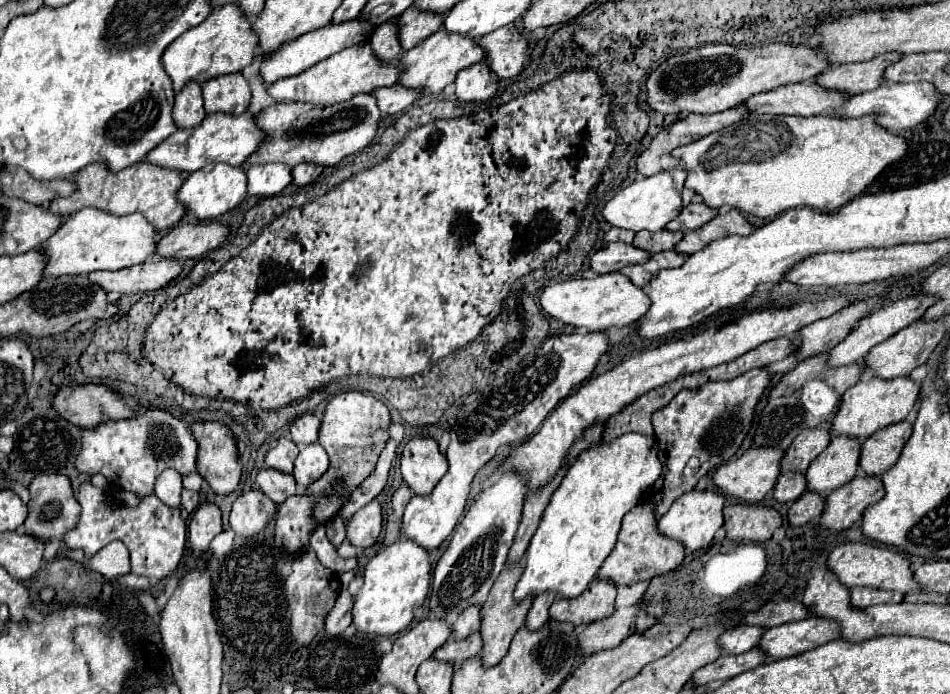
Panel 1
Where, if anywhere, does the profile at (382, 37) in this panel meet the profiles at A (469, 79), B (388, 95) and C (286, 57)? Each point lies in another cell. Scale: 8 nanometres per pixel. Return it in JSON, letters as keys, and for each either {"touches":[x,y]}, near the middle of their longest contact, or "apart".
{"A":"apart","B":"apart","C":{"touches":[369,33]}}

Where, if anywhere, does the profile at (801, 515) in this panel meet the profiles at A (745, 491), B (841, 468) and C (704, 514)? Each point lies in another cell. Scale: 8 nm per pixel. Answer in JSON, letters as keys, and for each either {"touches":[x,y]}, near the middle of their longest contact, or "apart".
{"A":"apart","B":{"touches":[815,492]},"C":"apart"}

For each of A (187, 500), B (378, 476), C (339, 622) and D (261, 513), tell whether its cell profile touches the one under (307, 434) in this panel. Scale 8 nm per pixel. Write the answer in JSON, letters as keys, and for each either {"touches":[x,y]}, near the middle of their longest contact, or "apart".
{"A":"apart","B":"apart","C":"apart","D":"apart"}

